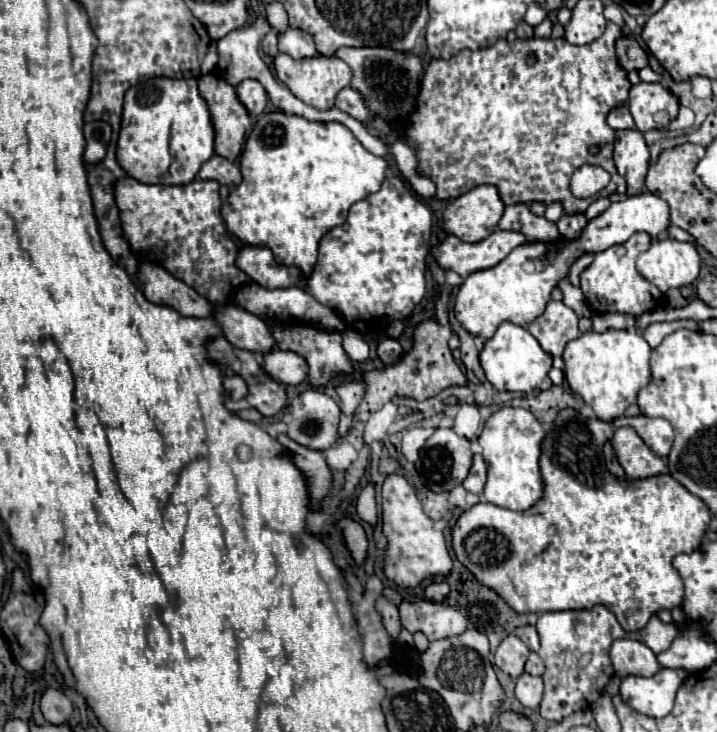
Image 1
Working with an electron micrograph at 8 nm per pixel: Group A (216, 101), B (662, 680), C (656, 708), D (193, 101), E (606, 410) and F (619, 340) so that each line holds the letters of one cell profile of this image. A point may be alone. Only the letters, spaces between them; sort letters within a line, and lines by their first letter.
A
B C
D
E F

